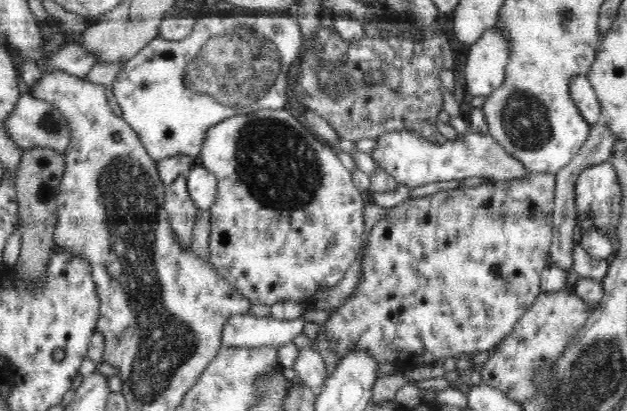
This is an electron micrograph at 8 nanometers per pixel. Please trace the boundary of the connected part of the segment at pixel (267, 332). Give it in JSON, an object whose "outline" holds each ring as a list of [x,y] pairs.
{"outline":[[[236,314],[224,324],[222,347],[258,348],[260,346],[281,347],[292,343],[292,340],[303,334],[304,317],[276,319],[271,316]]]}

